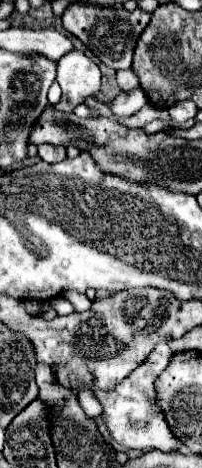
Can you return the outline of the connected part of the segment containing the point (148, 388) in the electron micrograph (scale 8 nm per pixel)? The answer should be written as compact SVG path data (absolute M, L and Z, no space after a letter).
M161 342L153 348L149 358L143 364L139 364L135 368L135 372L131 372L127 376L127 380L117 384L115 390L103 392L97 388L95 390L87 388L103 404L103 420L105 420L111 436L119 444L123 444L127 448L135 448L135 450L161 450L161 452L171 452L171 450L179 448L179 440L171 434L171 430L163 418L163 412L157 406L157 394L155 394L155 380L167 368L171 356L173 356L173 352L167 346L167 342Z

